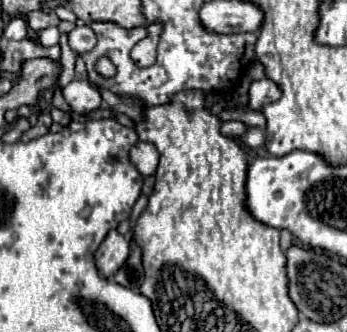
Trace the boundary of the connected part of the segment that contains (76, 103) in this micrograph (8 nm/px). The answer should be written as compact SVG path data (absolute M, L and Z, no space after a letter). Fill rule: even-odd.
M72 80L68 86L64 86L62 92L64 100L78 114L88 114L92 110L98 110L102 104L100 92L94 86L90 86L88 80Z

